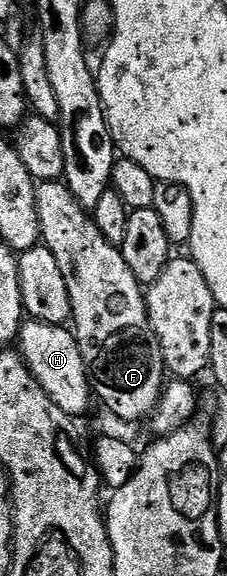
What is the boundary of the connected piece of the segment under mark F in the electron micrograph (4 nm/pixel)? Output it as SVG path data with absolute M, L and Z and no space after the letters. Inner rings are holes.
M39 182L37 188L38 206L42 216L41 242L53 245L59 252L66 251L65 258L72 272L72 327L77 334L82 355L86 358L95 396L116 418L123 419L126 423L134 423L145 415L146 418L153 416L162 400L162 392L168 382L168 372L160 341L150 324L143 284L138 282L132 269L128 269L128 261L124 261L121 246L109 243L94 223L93 214L82 207L80 201L76 201L65 182Z

